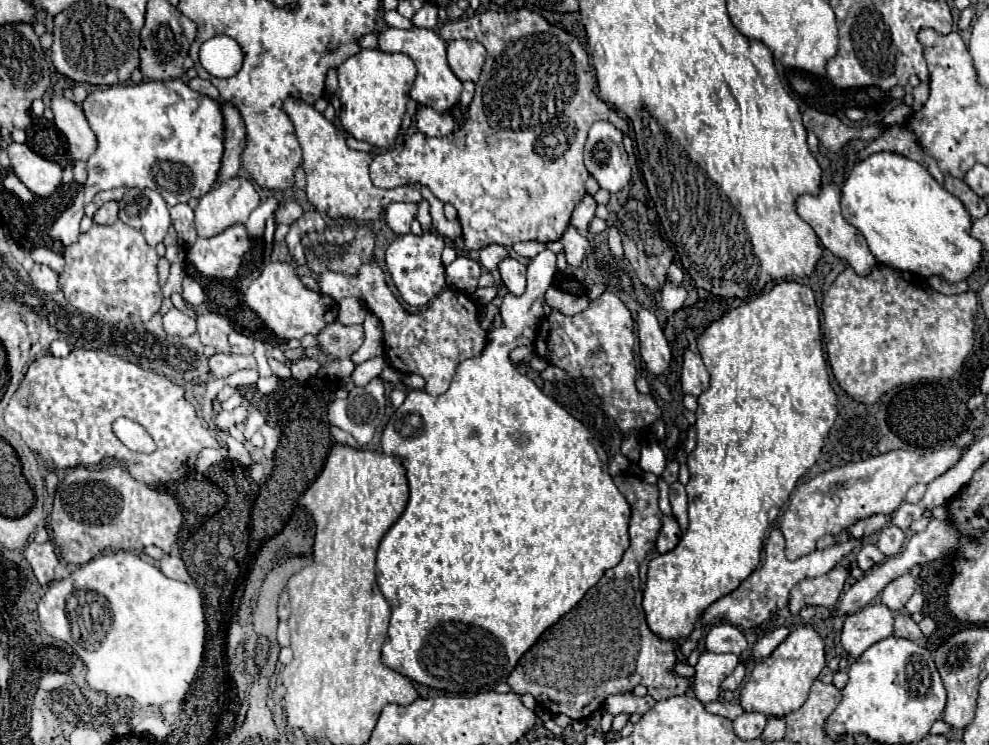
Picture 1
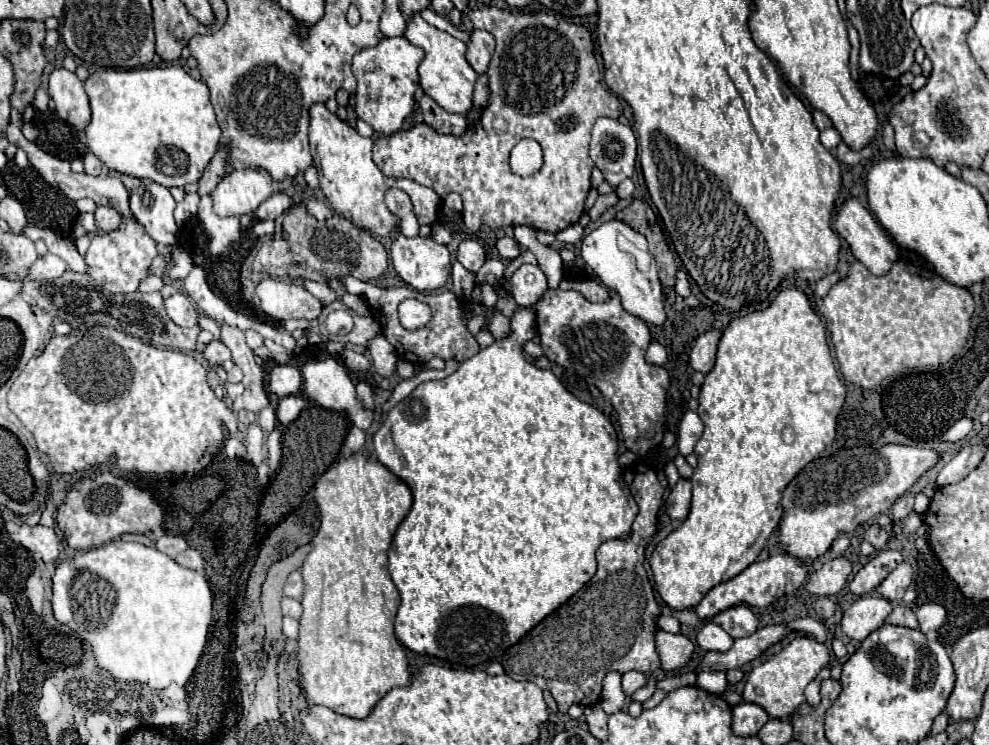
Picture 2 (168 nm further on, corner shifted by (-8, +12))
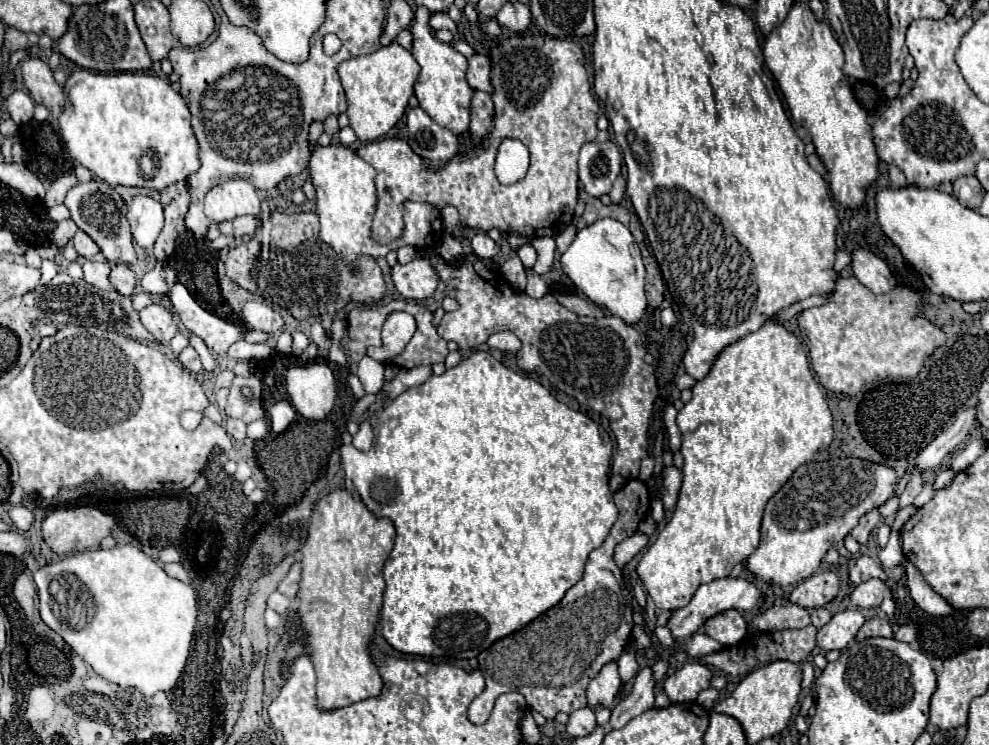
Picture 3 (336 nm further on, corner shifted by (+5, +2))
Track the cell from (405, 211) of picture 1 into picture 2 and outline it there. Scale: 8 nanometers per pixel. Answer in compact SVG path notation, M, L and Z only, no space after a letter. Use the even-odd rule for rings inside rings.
M397 188L387 190L385 204L391 210L391 214L399 218L401 232L407 238L413 238L413 236L419 234L419 222L417 222L417 216L413 212L413 202L411 202L411 198L403 190L397 190Z

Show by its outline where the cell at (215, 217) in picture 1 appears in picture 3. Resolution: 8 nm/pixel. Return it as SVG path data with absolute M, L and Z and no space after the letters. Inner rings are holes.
M234 178L234 180L214 186L206 194L204 214L212 222L234 220L234 218L246 216L246 214L258 216L260 198L256 194L256 188L250 182L246 182L242 178Z

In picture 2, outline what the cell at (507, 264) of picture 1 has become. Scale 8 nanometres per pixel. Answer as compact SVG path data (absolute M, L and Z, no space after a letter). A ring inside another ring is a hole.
M505 236L505 238L497 240L497 250L499 250L501 258L507 258L507 260L513 260L521 254L521 246L517 244L517 240L513 236Z

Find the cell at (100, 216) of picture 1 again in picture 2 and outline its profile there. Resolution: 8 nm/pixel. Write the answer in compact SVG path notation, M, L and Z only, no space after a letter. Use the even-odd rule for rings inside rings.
M99 206L95 210L95 222L97 222L97 228L103 230L103 232L109 232L109 230L115 230L119 224L121 224L121 212L117 212L117 208L109 208L109 206Z

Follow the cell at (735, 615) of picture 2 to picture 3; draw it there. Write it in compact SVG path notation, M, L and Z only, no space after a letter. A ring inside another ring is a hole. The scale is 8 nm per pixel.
M724 610L716 616L712 616L710 620L706 620L704 630L710 638L720 642L722 646L738 644L748 632L746 620L738 610Z

